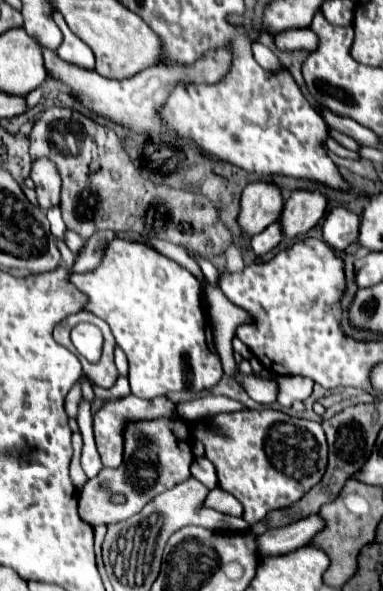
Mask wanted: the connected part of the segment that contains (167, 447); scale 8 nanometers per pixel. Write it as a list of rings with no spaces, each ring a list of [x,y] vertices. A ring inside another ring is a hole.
[[[182,417],[126,423],[124,465],[120,465],[118,469],[102,469],[94,479],[88,479],[78,499],[78,513],[82,521],[96,527],[96,525],[112,525],[112,523],[130,519],[136,513],[140,513],[142,507],[148,501],[152,501],[156,495],[178,485],[180,481],[186,481],[190,477],[190,463],[194,459],[192,431],[194,431],[194,425],[184,421]],[[114,493],[124,493],[126,503],[124,505],[110,503],[110,495]]]

